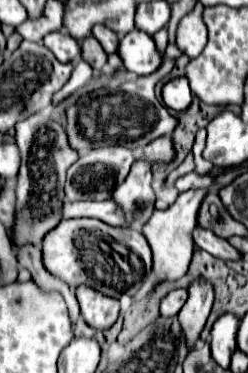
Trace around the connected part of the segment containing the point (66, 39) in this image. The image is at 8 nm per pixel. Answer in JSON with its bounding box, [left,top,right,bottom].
[44,31,82,63]

